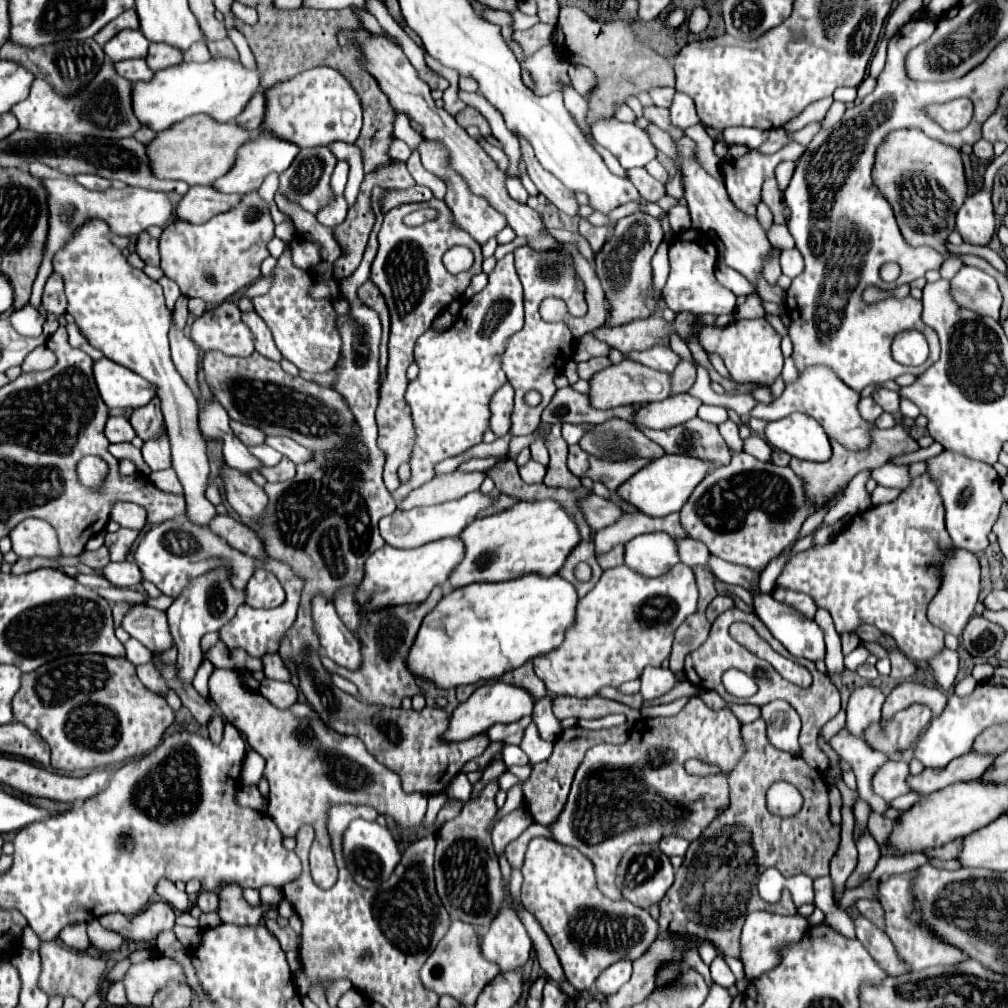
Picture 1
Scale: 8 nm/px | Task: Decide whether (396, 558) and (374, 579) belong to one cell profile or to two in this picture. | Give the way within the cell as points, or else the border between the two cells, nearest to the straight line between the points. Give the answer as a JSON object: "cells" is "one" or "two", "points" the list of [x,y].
{"cells":"one","points":[[386,570]]}

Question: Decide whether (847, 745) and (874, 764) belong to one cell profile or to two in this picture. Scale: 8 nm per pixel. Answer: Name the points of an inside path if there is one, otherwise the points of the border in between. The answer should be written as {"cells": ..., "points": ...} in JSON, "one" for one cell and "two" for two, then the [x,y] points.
{"cells":"one","points":[[861,751]]}

